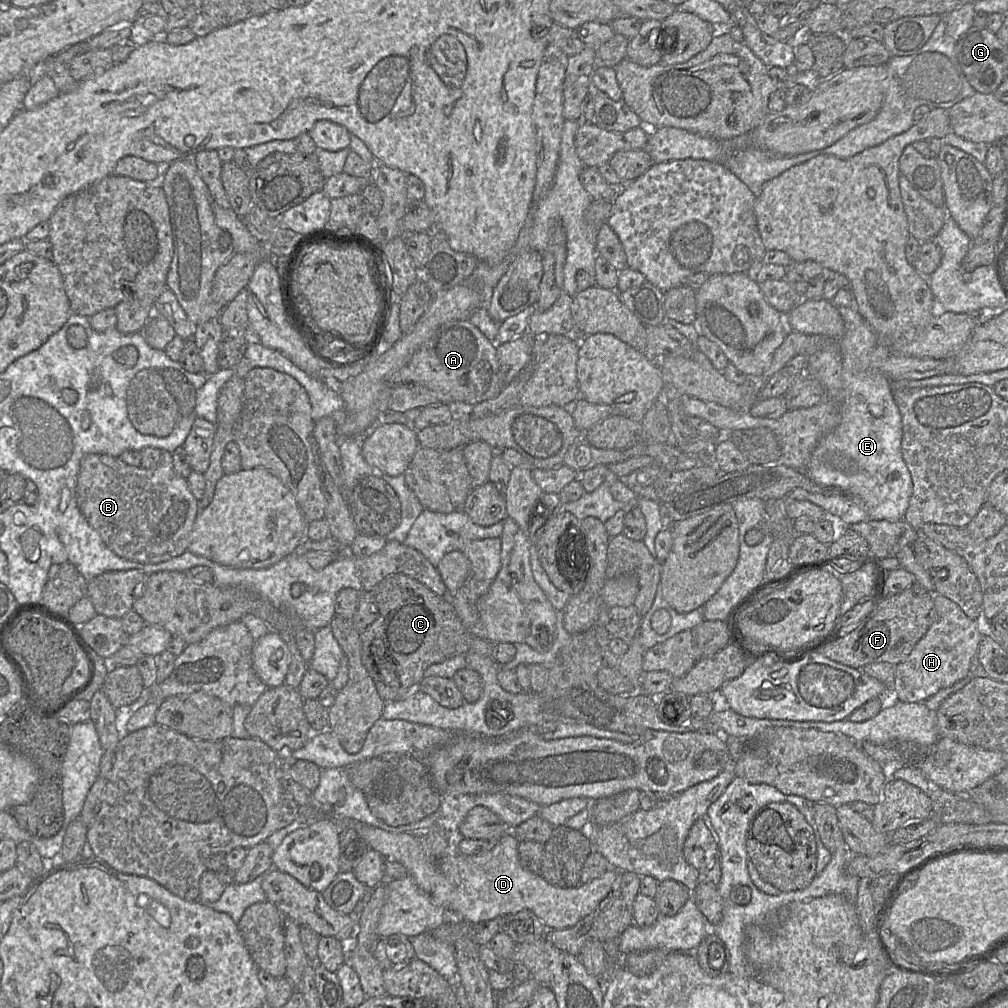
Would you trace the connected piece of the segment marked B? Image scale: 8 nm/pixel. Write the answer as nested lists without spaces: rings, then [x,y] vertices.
[[[161,453],[157,465],[150,469],[128,465],[119,457],[88,454],[81,460],[77,478],[77,505],[86,521],[115,554],[141,564],[165,562],[188,550],[189,536],[199,514],[199,501],[192,494],[188,481],[176,474],[172,453]]]

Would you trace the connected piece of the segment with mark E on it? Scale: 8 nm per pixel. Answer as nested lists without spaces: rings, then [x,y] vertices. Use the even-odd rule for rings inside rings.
[[[854,306],[838,310],[845,324],[845,332],[837,340],[844,384],[841,419],[836,428],[820,438],[804,473],[818,486],[839,487],[847,495],[823,495],[796,488],[788,496],[816,504],[840,526],[869,520],[903,520],[913,482],[901,451],[902,421],[892,396],[892,381],[880,371],[881,364],[893,351],[879,344],[879,337]]]

